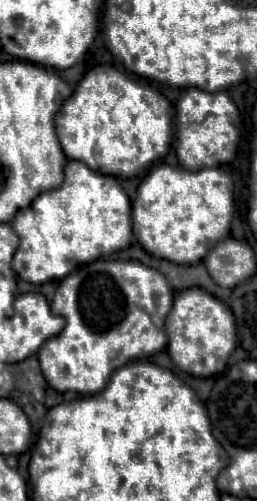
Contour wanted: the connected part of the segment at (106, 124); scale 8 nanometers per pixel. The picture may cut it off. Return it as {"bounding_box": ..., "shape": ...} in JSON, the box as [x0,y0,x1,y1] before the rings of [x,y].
{"bounding_box":[55,65,173,179],"shape":[[[97,65],[79,81],[73,97],[63,103],[55,117],[55,127],[63,153],[69,159],[83,161],[103,175],[133,179],[167,155],[173,135],[171,119],[171,103],[159,91],[149,87],[147,99],[145,87],[137,81],[111,65]]]}

